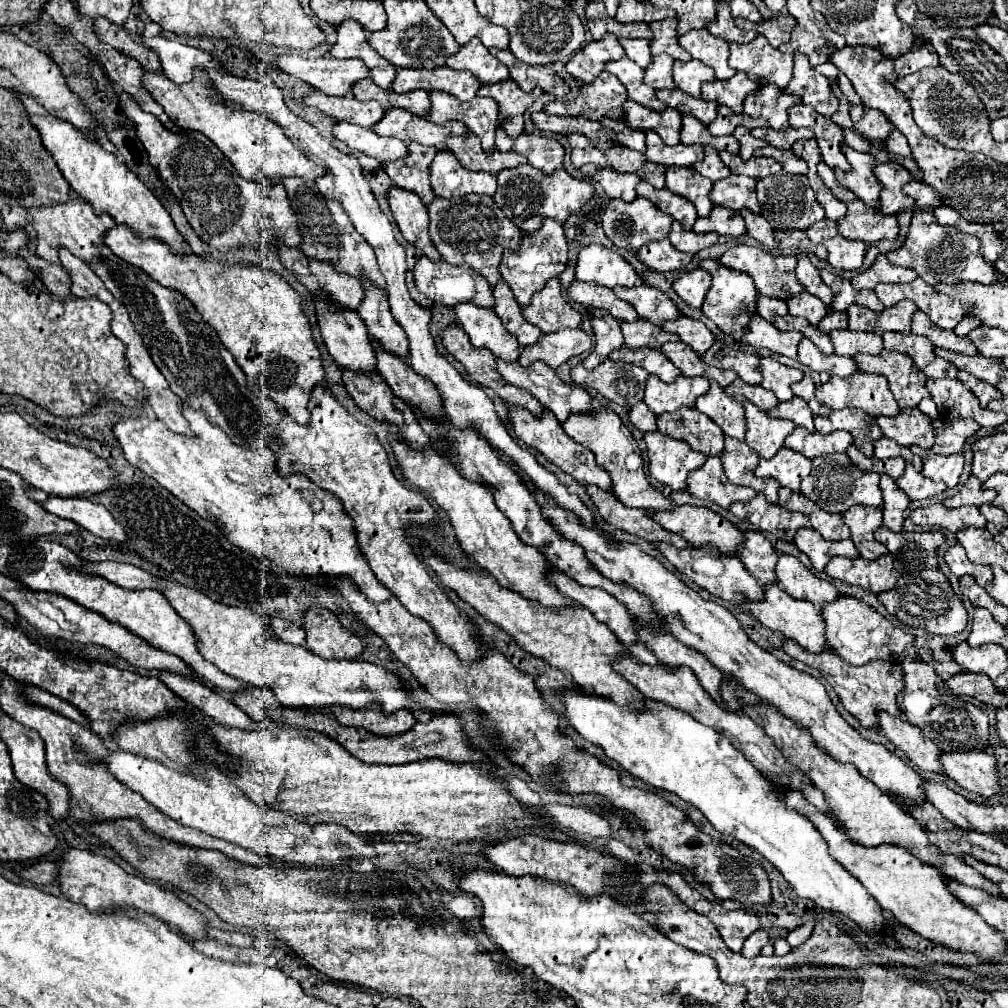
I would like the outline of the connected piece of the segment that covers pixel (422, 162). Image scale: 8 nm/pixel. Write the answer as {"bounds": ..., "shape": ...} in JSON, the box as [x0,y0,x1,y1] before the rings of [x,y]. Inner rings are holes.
{"bounds":[384,142,436,204],"shape":[[[410,142],[408,154],[396,162],[384,164],[384,170],[396,186],[416,192],[420,200],[428,204],[434,198],[434,192],[430,188],[430,164],[436,152],[436,148]]]}

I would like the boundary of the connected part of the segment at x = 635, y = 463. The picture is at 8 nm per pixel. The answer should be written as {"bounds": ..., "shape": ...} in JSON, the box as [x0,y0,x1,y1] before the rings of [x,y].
{"bounds":[562,408,672,510],"shape":[[[612,408],[592,410],[590,414],[570,414],[566,422],[562,422],[564,432],[584,448],[592,450],[596,462],[612,476],[612,494],[628,508],[642,508],[642,510],[668,510],[672,500],[666,500],[664,494],[654,488],[644,476],[644,464],[640,456],[640,448],[628,430],[628,426],[620,420],[620,416]]]}

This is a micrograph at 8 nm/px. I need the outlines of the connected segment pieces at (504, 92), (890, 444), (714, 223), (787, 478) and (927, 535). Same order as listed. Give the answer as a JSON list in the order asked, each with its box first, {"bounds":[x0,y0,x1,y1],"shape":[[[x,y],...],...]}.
[{"bounds":[478,80,542,136],"shape":[[[512,80],[482,84],[478,90],[478,96],[490,96],[498,102],[500,108],[498,122],[508,132],[508,136],[518,136],[524,130],[524,112],[540,94],[542,94],[540,88],[534,88],[532,92],[524,92]]]},{"bounds":[874,438,922,470],"shape":[[[880,438],[874,442],[874,456],[876,458],[894,458],[894,456],[902,456],[906,462],[912,462],[916,466],[916,470],[922,470],[922,460],[916,458],[910,448],[900,448],[900,444],[896,444],[894,440],[888,438]]]},{"bounds":[694,206,746,238],"shape":[[[714,206],[710,216],[698,218],[694,224],[694,230],[696,232],[718,232],[722,236],[734,236],[734,238],[746,234],[746,226],[744,226],[740,212],[724,208],[724,206]]]},{"bounds":[754,448,812,490],"shape":[[[780,448],[776,456],[770,460],[760,458],[754,474],[758,478],[774,478],[782,486],[788,486],[790,490],[798,490],[800,482],[810,474],[812,462],[800,452],[794,452],[790,448]]]},{"bounds":[874,526,944,574],"shape":[[[880,526],[874,532],[876,540],[882,542],[894,556],[894,566],[900,574],[922,572],[924,568],[936,568],[936,550],[944,544],[942,532],[892,532]]]}]

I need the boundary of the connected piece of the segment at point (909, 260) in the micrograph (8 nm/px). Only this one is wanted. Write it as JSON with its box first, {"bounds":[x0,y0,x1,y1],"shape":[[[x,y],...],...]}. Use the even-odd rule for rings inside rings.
{"bounds":[886,210,994,284],"shape":[[[916,210],[912,214],[910,230],[904,240],[904,244],[898,250],[892,250],[886,254],[890,264],[896,266],[906,266],[914,268],[918,276],[928,282],[956,282],[956,280],[966,280],[966,282],[980,282],[980,284],[992,284],[994,280],[994,266],[988,264],[980,256],[980,242],[976,236],[964,236],[956,228],[944,228],[936,222],[932,212],[928,210]]]}

